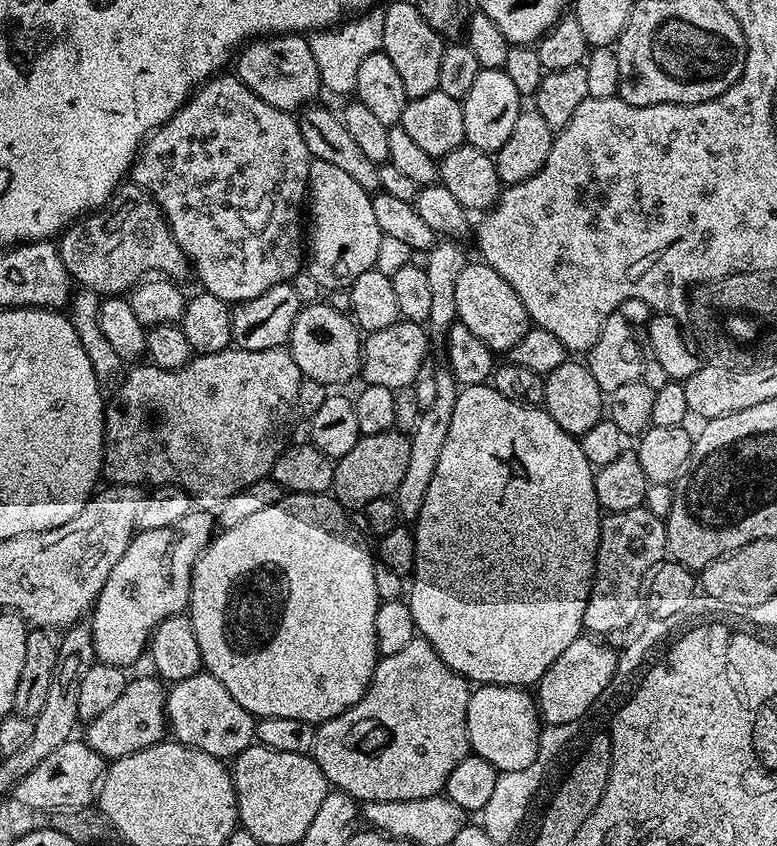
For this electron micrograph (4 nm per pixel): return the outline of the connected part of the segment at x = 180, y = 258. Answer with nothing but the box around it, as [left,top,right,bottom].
[58,182,190,298]

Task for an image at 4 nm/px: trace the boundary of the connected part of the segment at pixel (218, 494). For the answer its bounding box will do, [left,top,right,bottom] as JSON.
[102,346,302,510]

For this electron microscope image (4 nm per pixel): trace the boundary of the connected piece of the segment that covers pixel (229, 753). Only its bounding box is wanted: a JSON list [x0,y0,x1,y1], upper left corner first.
[165,671,254,758]

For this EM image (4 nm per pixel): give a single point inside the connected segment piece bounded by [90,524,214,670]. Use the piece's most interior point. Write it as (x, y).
(153, 581)

